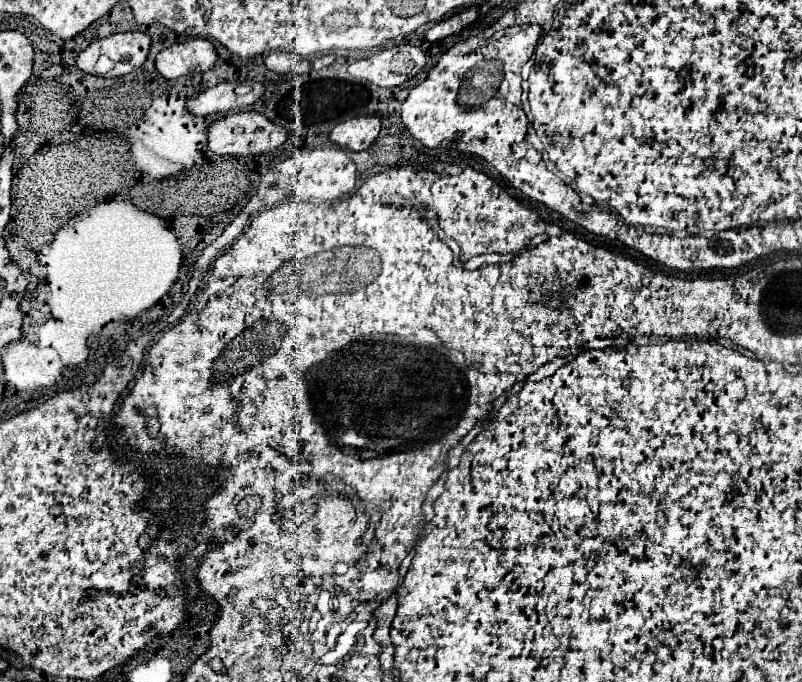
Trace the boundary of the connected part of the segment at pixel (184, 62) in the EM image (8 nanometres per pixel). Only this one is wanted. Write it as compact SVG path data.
M192 38L182 44L174 44L156 56L156 68L166 80L180 76L202 74L214 68L218 54L214 44L206 38Z

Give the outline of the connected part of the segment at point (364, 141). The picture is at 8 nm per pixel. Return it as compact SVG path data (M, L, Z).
M362 116L362 118L352 118L342 124L338 124L330 132L330 140L352 152L366 150L378 136L380 132L380 118L378 116Z

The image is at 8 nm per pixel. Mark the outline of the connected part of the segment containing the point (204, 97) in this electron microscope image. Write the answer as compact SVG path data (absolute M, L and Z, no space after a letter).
M222 82L214 88L204 90L196 98L188 102L188 110L192 114L228 114L228 112L238 112L242 108L252 106L256 100L262 98L264 94L264 84L262 82L252 82L252 92L238 96L236 94L236 82Z

